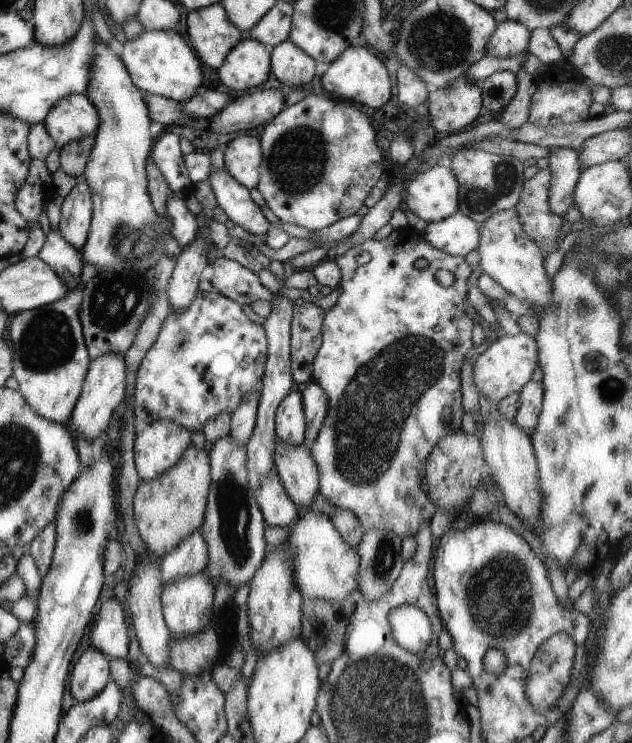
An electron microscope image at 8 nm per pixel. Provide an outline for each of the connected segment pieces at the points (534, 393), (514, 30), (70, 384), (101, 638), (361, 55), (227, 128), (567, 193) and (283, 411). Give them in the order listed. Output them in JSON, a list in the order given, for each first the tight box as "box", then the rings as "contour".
[{"box":[513,379,544,435],"contour":[[[530,379],[521,386],[518,394],[518,408],[513,422],[515,426],[519,426],[525,434],[529,435],[537,425],[544,394],[543,384]]]},{"box":[485,19,530,58],"contour":[[[506,19],[497,23],[495,31],[487,42],[485,53],[494,58],[508,58],[526,52],[530,31],[520,23]]]},{"box":[5,283,90,426],"contour":[[[78,283],[77,287],[69,289],[65,296],[61,296],[55,302],[11,316],[5,336],[12,350],[12,377],[17,381],[19,394],[36,415],[65,426],[69,424],[71,410],[81,392],[90,362],[77,314],[79,302],[81,302],[81,284]]]},{"box":[91,598,128,659],"contour":[[[109,598],[101,604],[91,630],[91,643],[111,659],[125,659],[128,654],[128,636],[121,602]]]},{"box":[321,47,391,108],"contour":[[[348,47],[343,50],[321,76],[321,85],[332,97],[352,101],[363,108],[379,108],[391,99],[391,86],[387,70],[381,60],[365,48]]]},{"box":[209,88,284,134],"contour":[[[273,88],[245,93],[231,98],[229,104],[209,119],[209,128],[217,134],[244,130],[250,132],[257,126],[271,122],[284,108],[284,97]]]},{"box":[547,148,581,217],"contour":[[[551,148],[548,159],[551,184],[547,214],[563,217],[573,203],[573,190],[581,172],[578,152],[569,148]]]},{"box":[274,387,305,446],"contour":[[[294,387],[277,406],[274,415],[274,436],[293,446],[302,445],[305,424],[301,392],[296,391]]]}]

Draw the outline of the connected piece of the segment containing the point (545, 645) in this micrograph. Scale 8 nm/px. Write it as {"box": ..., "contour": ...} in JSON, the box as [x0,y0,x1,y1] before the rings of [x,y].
{"box":[525,633,574,712],"contour":[[[557,633],[549,636],[535,650],[531,664],[529,664],[527,684],[525,684],[525,696],[527,696],[533,712],[547,712],[559,700],[559,696],[563,694],[565,684],[569,682],[573,656],[574,643],[566,633]]]}

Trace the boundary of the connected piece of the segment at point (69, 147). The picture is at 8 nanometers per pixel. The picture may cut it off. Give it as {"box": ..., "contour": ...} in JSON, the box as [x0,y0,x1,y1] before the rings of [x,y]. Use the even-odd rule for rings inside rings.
{"box":[59,136,94,178],"contour":[[[85,136],[65,144],[59,149],[59,169],[67,176],[82,178],[93,144],[94,136]]]}

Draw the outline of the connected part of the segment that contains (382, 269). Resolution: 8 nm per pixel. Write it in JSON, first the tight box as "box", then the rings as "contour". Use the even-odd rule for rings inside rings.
{"box":[308,226,475,538],"contour":[[[406,226],[393,230],[383,240],[375,240],[373,237],[363,240],[363,242],[351,246],[341,256],[332,259],[334,264],[340,268],[339,288],[341,288],[341,292],[337,296],[337,302],[335,302],[331,309],[325,310],[321,326],[322,342],[317,354],[315,354],[312,372],[312,381],[317,382],[325,390],[328,401],[325,419],[317,432],[317,436],[315,436],[315,440],[311,442],[311,446],[308,449],[311,459],[315,462],[315,467],[317,468],[317,486],[320,496],[338,509],[353,512],[364,530],[372,525],[379,525],[380,527],[393,530],[397,536],[403,538],[407,536],[415,537],[419,526],[425,524],[425,522],[429,522],[431,516],[433,516],[435,508],[433,508],[425,491],[421,490],[421,486],[419,486],[421,484],[419,482],[419,468],[425,462],[427,454],[431,452],[433,444],[441,436],[449,434],[452,429],[457,429],[460,426],[461,418],[464,415],[461,407],[460,369],[468,352],[473,348],[471,337],[473,323],[475,322],[466,300],[466,280],[472,271],[471,266],[467,264],[464,257],[450,256],[449,254],[445,254],[445,252],[441,252],[441,250],[432,248],[429,244],[425,244],[425,242],[421,233]],[[419,258],[427,261],[427,266],[423,270],[413,268],[414,261]],[[431,268],[433,270],[439,270],[439,268],[453,270],[453,276],[455,276],[453,284],[447,286],[447,288],[439,286],[435,282],[435,276],[431,278],[431,272],[433,272]],[[445,407],[451,409],[449,419],[451,422],[448,421],[446,424],[443,424],[441,412]]]}

